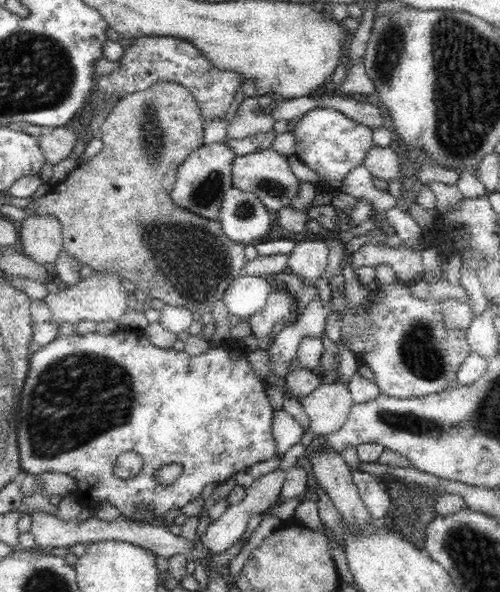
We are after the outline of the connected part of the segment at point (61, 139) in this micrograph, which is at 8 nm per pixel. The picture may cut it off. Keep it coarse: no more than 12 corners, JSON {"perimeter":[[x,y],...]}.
{"perimeter":[[66,126],[36,137],[50,164],[68,159],[76,140]]}

